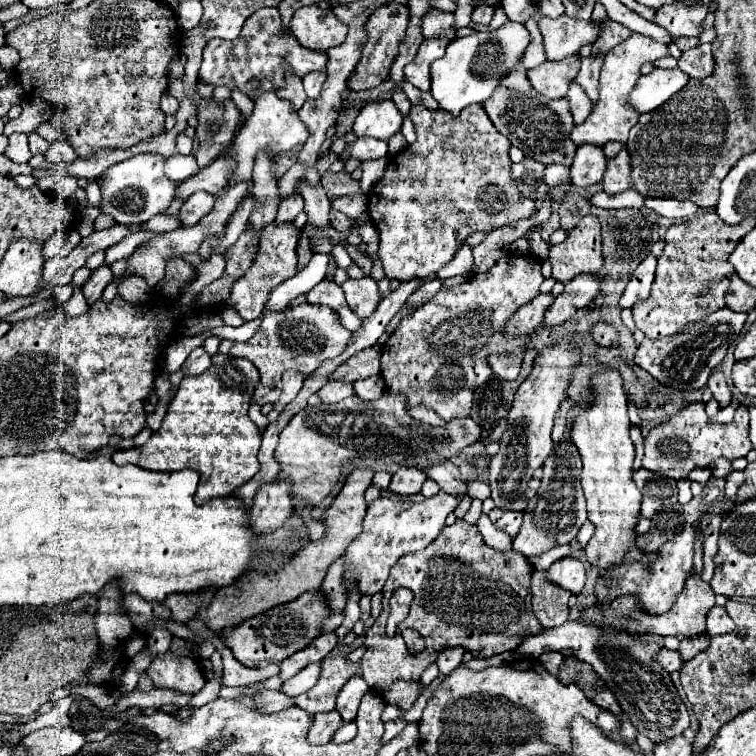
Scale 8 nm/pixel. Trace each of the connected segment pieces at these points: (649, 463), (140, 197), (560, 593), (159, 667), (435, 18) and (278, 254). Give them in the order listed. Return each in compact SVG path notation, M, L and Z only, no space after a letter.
M690 403L686 409L676 413L668 423L656 427L646 437L646 453L644 453L644 467L650 471L658 471L670 479L682 479L688 477L688 473L694 467L708 467L718 457L726 459L738 459L746 457L748 451L752 451L752 443L748 439L748 407L740 405L734 421L728 425L716 425L708 421L708 415L704 411L704 403Z
M142 153L112 165L108 169L108 177L100 181L100 189L102 189L100 211L112 215L114 221L122 225L134 225L134 223L140 225L146 223L152 215L164 213L176 193L176 185L164 175L164 163L166 157L158 153Z
M544 571L532 573L532 613L546 629L568 621L568 599L570 593L558 585L546 581Z
M172 651L156 655L146 673L156 689L170 689L184 695L196 695L206 683L197 659L179 657Z
M430 9L422 19L422 33L426 39L430 37L446 37L450 41L456 39L456 29L450 31L454 25L454 13L442 9Z
M294 221L284 223L284 225L270 223L268 227L264 227L264 231L260 233L260 249L258 249L256 261L246 271L246 275L240 277L234 283L234 287L232 287L232 303L234 303L234 309L240 313L242 319L252 321L252 319L260 317L260 313L262 313L272 289L298 271L296 269L298 239L300 239L300 231L296 229Z

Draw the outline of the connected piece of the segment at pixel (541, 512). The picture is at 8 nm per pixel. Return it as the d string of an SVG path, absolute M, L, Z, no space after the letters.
M558 443L544 463L542 485L536 497L528 501L524 523L520 533L514 537L514 549L518 553L524 553L526 557L542 555L554 545L568 545L578 535L578 529L586 523L586 499L580 485L580 473L582 463L576 447L572 443Z

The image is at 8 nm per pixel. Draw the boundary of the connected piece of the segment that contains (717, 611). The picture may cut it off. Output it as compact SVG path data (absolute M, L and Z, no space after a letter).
M714 605L708 611L706 619L708 619L708 635L722 635L722 633L728 633L728 631L734 631L736 629L736 625L728 617L726 609L724 607L718 607L718 605Z

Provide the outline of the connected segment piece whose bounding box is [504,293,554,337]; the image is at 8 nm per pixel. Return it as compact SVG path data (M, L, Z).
M548 293L548 295L538 295L528 305L522 305L512 315L512 321L508 321L508 329L504 329L504 335L526 337L526 335L534 333L540 327L540 321L542 321L544 313L548 311L548 307L552 305L552 301L554 301L554 297Z

